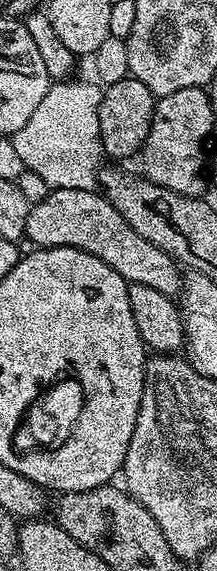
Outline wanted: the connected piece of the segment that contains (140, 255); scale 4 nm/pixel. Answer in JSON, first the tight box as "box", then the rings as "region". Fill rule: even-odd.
{"box":[26,188,183,298],"region":[[[72,188],[48,191],[44,200],[31,205],[26,239],[32,240],[36,249],[76,248],[85,254],[93,254],[101,258],[105,266],[117,270],[128,284],[150,286],[172,298],[182,291],[183,274],[178,263],[137,234],[98,191]]]}

